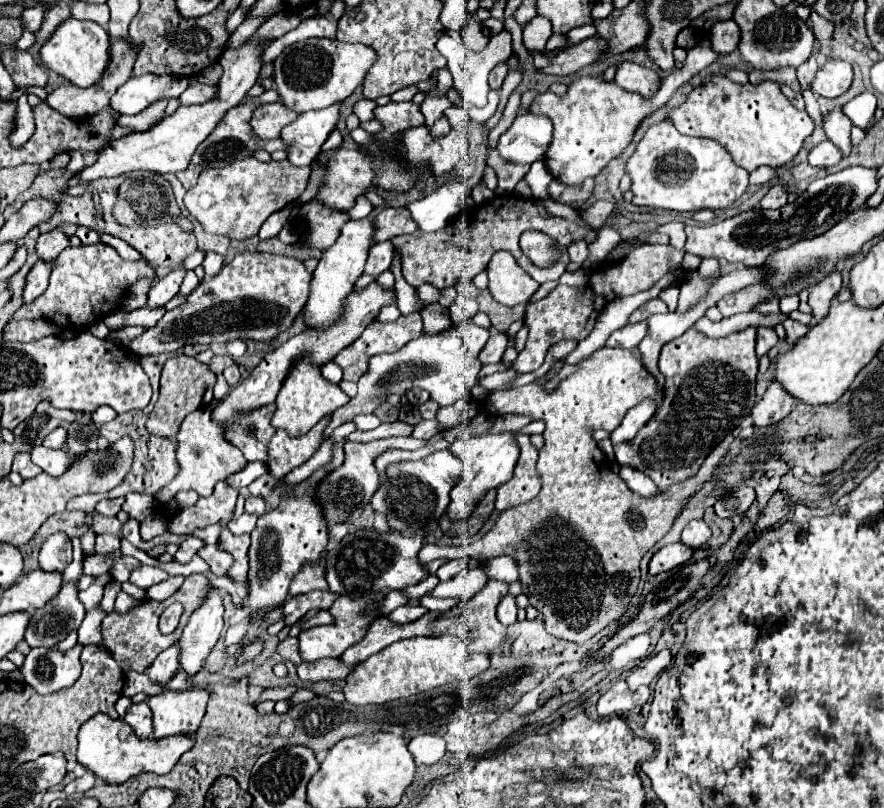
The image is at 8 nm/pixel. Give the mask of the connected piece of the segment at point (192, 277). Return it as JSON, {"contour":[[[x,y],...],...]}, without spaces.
{"contour":[[[188,270],[180,286],[179,293],[185,297],[198,285],[199,279],[193,270]]]}

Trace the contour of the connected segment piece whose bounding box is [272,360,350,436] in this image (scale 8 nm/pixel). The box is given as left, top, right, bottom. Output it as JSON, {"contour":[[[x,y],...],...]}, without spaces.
{"contour":[[[302,360],[292,368],[292,372],[288,374],[288,378],[282,384],[282,390],[278,392],[276,412],[272,416],[272,426],[286,430],[288,436],[302,436],[312,426],[316,426],[324,416],[334,414],[348,400],[350,398],[336,384],[322,378],[318,366],[312,366],[306,360]]]}

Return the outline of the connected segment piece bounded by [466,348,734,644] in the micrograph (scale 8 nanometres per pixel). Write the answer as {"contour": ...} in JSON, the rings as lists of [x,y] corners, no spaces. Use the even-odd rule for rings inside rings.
{"contour":[[[600,348],[592,356],[582,360],[578,364],[578,370],[562,380],[554,394],[544,394],[544,388],[534,382],[516,390],[494,390],[488,394],[488,410],[492,414],[526,414],[534,420],[542,418],[546,422],[546,444],[540,448],[540,458],[536,464],[542,478],[542,490],[534,500],[504,510],[496,526],[480,540],[472,542],[466,552],[470,558],[480,562],[504,554],[512,556],[518,562],[518,578],[524,588],[522,592],[530,598],[530,604],[538,612],[542,612],[546,632],[556,638],[584,644],[626,612],[636,594],[636,586],[640,580],[638,564],[642,556],[670,530],[674,518],[682,510],[684,500],[694,494],[696,484],[704,484],[712,478],[714,470],[720,466],[724,454],[734,440],[731,433],[726,435],[722,444],[718,444],[718,448],[714,448],[714,452],[710,452],[710,456],[704,460],[694,478],[682,484],[674,484],[666,492],[656,492],[650,498],[638,496],[626,486],[626,482],[618,474],[610,472],[610,468],[606,466],[606,458],[592,440],[590,432],[596,428],[614,430],[632,406],[640,404],[648,396],[654,396],[656,392],[662,390],[656,386],[654,376],[644,370],[638,358],[634,358],[626,350]]]}

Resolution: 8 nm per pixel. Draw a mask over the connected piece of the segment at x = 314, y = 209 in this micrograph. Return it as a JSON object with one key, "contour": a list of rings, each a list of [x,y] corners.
{"contour":[[[308,202],[300,210],[302,210],[302,220],[310,226],[312,232],[308,238],[300,238],[298,242],[322,250],[330,248],[336,242],[336,238],[340,236],[340,228],[350,220],[348,214],[326,210],[318,202]]]}

